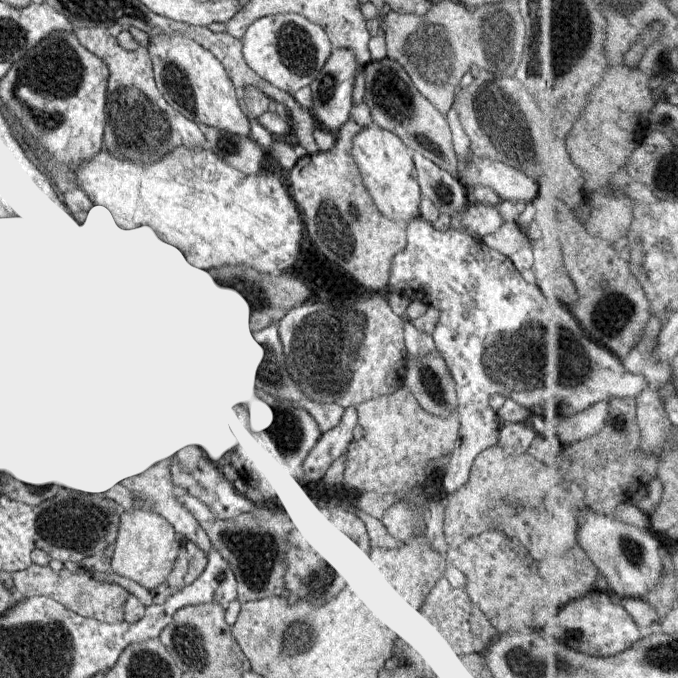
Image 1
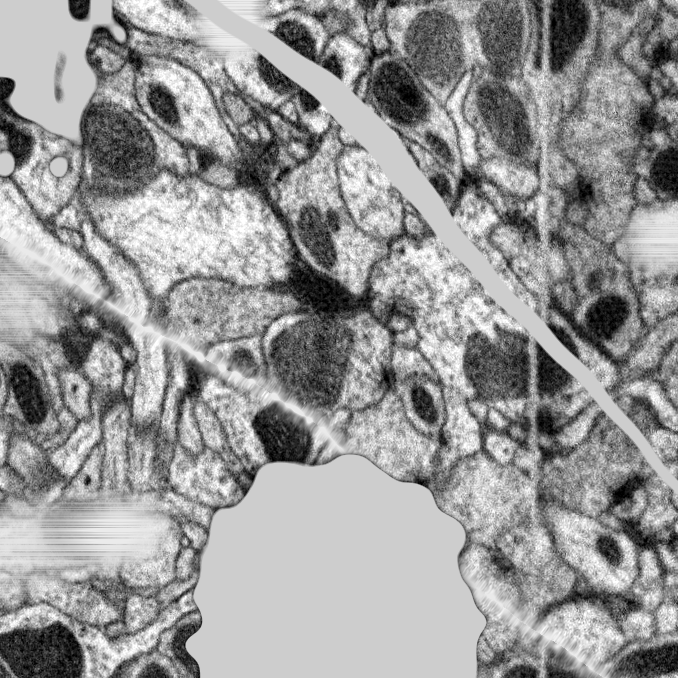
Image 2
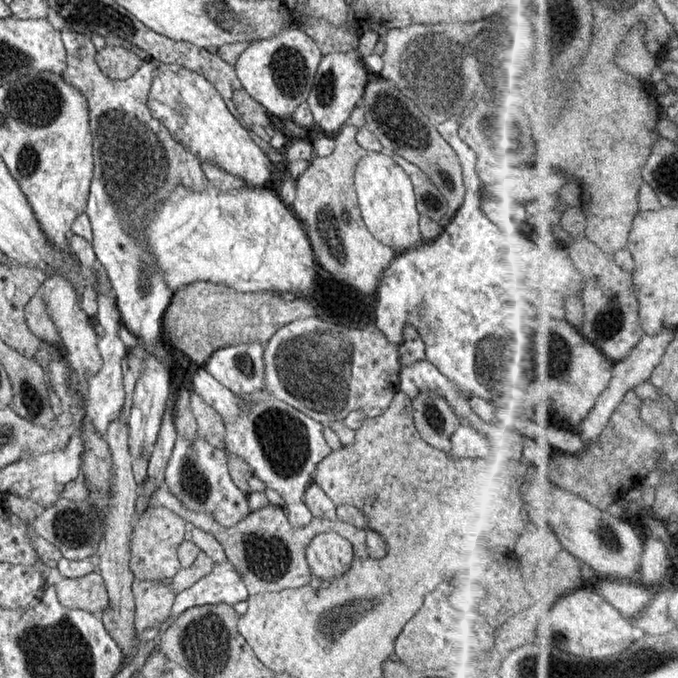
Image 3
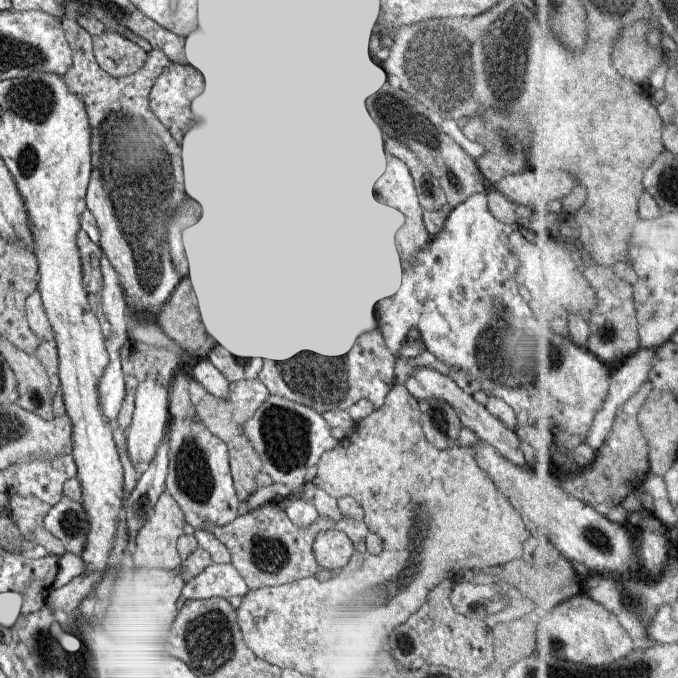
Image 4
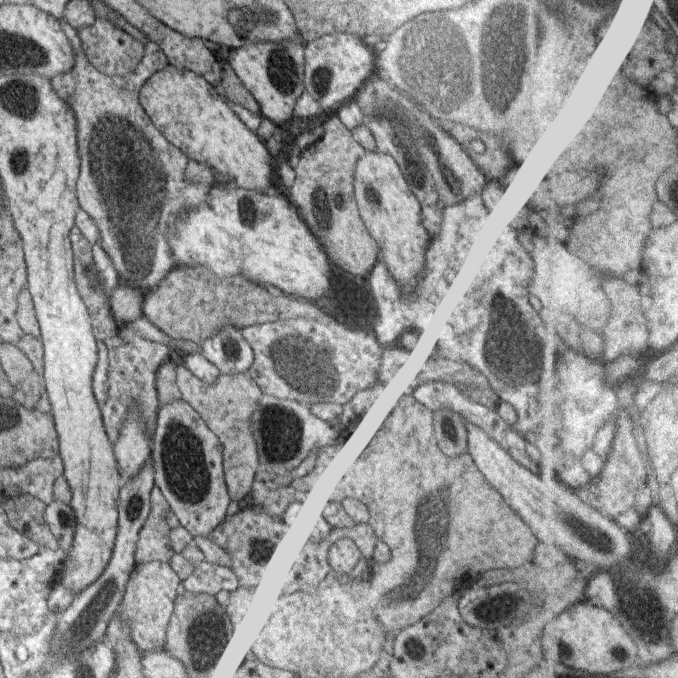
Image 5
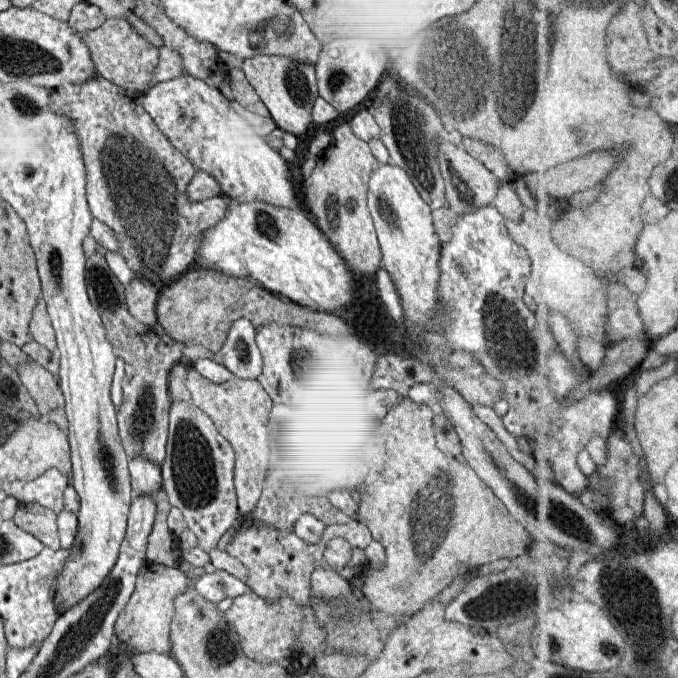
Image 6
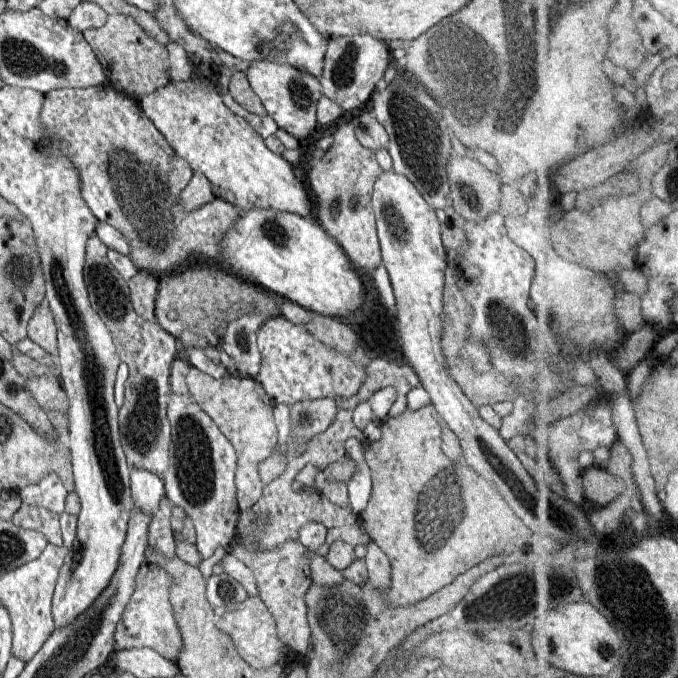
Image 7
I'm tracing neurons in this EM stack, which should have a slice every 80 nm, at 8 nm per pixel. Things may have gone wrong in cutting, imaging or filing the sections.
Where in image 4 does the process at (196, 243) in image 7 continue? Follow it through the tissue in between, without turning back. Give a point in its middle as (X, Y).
(141, 175)

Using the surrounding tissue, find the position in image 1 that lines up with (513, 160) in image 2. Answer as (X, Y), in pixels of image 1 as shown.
(516, 165)

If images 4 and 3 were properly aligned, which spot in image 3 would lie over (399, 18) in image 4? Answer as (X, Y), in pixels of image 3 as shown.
(398, 24)

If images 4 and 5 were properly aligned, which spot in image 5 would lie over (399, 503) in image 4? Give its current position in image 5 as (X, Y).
(406, 507)

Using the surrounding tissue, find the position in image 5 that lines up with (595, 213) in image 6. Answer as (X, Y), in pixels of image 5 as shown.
(606, 220)

